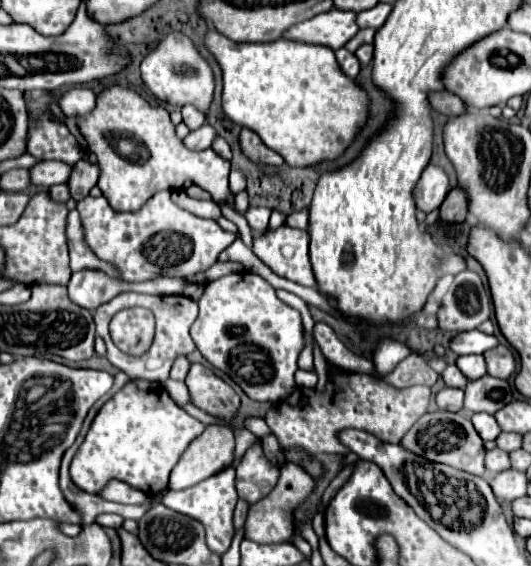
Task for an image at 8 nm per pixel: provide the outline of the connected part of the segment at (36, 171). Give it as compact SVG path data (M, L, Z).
M39 161L35 167L31 167L31 183L53 187L57 183L67 183L67 177L71 177L71 165L63 161Z

